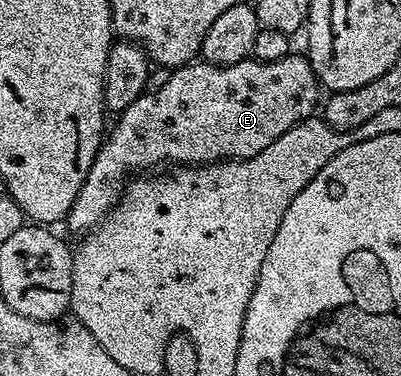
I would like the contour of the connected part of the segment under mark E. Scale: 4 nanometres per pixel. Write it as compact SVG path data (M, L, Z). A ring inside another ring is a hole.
M290 54L279 58L275 62L263 62L262 60L254 60L252 58L243 62L235 62L234 64L207 64L204 62L190 62L184 64L182 68L175 68L169 72L167 82L163 82L161 88L147 90L135 102L131 102L131 106L127 106L127 110L123 110L116 117L117 120L112 121L111 127L108 129L107 135L102 139L101 149L95 154L95 162L91 166L91 170L87 174L87 178L83 182L83 190L79 190L79 198L75 198L75 206L71 206L67 217L67 225L73 232L84 234L97 227L106 216L109 215L111 209L117 206L118 200L121 199L123 189L127 184L129 171L134 168L134 173L145 174L150 170L157 170L160 164L173 164L169 166L204 166L206 164L215 164L223 160L246 160L249 156L259 154L259 150L267 150L267 146L271 146L271 142L275 142L275 138L279 138L279 134L283 134L287 130L291 130L291 126L295 126L300 120L310 119L314 115L313 112L318 111L319 100L317 104L317 95L322 95L323 89L317 82L317 75L312 66L309 65L308 59L304 55L296 56Z

